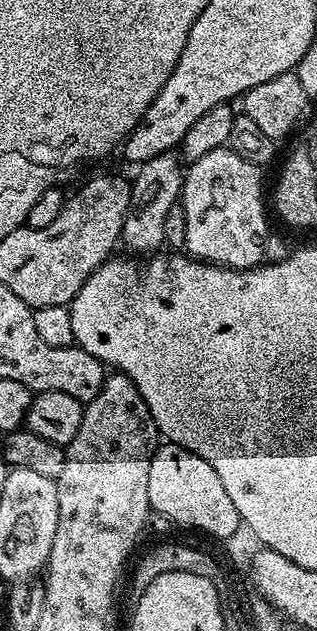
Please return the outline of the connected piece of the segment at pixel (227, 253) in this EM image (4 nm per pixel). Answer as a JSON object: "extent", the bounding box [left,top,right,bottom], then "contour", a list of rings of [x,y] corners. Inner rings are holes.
{"extent":[179,147,269,269],"contour":[[[222,147],[207,151],[203,159],[192,162],[184,170],[179,203],[187,211],[187,239],[184,252],[188,256],[208,261],[211,265],[223,265],[226,269],[254,269],[266,260],[265,240],[269,237],[267,213],[267,185],[261,182],[262,166],[253,165],[234,149]]]}

